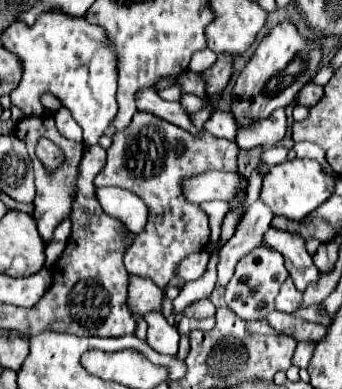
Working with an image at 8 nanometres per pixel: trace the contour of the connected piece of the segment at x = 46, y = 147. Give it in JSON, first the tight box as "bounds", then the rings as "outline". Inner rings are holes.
{"bounds":[37,138,63,170],"outline":[[[43,138],[43,140],[39,140],[39,144],[37,144],[37,158],[45,164],[45,168],[47,170],[53,170],[55,166],[59,166],[61,164],[61,160],[63,160],[63,154],[61,154],[61,150],[51,142],[51,140],[47,140],[47,138]]]}

